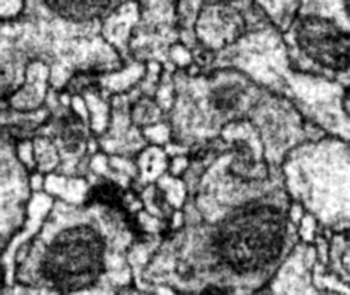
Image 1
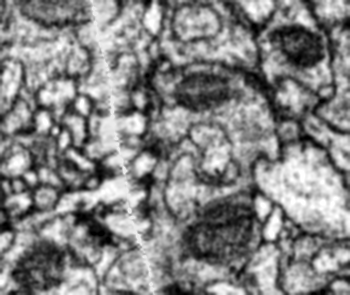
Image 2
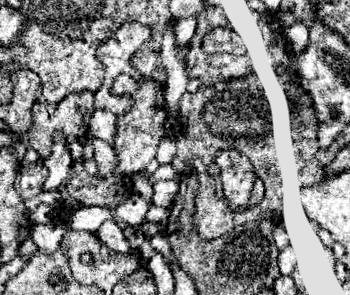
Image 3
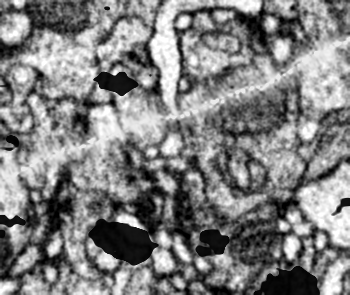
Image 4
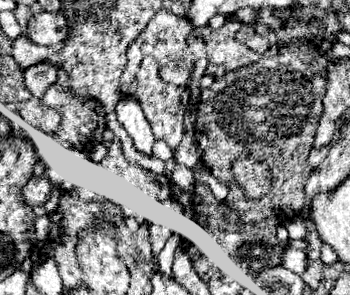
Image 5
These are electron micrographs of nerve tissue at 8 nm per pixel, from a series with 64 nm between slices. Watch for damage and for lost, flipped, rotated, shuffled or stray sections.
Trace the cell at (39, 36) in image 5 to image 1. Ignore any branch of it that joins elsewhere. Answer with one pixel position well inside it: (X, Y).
(1, 1)

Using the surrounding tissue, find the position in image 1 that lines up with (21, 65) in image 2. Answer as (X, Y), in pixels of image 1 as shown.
(48, 64)

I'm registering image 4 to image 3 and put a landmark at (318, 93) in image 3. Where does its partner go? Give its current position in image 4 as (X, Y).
(298, 84)

